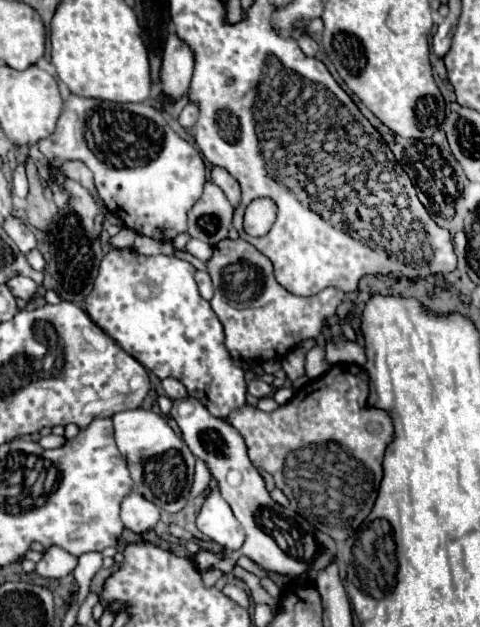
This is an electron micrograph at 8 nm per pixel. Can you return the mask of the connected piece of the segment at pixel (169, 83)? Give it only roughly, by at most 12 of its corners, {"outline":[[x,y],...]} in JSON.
{"outline":[[176,35],[164,47],[160,87],[168,103],[188,91],[192,49]]}

